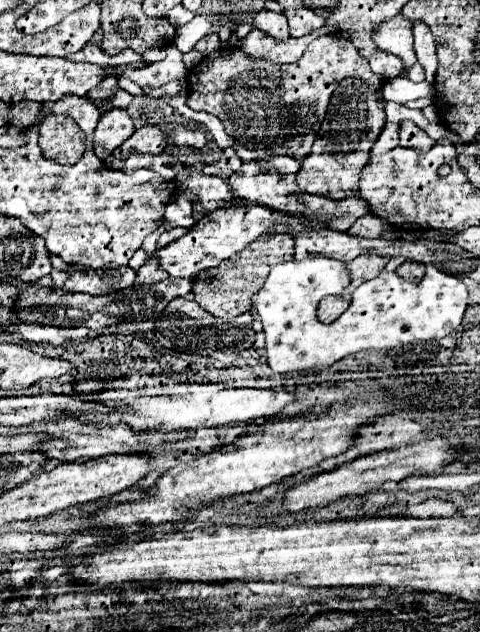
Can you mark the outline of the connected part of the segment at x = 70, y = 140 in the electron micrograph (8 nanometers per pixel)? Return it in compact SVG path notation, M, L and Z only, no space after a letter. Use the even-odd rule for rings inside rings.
M49 114L39 127L39 147L45 159L75 165L85 152L85 135L69 115Z

